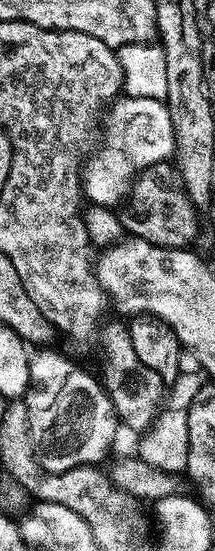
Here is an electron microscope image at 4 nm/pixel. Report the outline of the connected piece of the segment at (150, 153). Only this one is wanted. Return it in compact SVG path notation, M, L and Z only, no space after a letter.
M122 97L117 100L110 113L109 125L105 129L105 145L97 150L81 167L81 181L87 184L87 195L92 204L106 208L118 208L118 203L128 198L132 176L140 169L157 163L167 163L170 155L176 154L174 122L170 120L170 109L163 99Z

